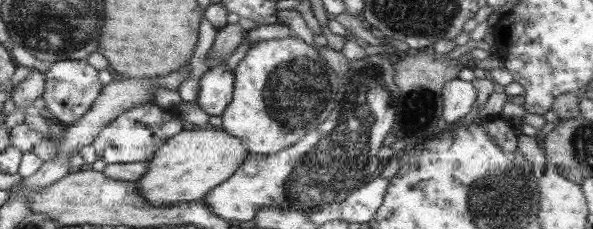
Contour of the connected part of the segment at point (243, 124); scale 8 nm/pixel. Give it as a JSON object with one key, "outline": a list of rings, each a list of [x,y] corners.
{"outline":[[[291,34],[282,39],[260,40],[248,48],[233,69],[234,94],[220,119],[223,131],[243,141],[248,155],[287,150],[326,120],[334,107],[337,81],[318,51]]]}

